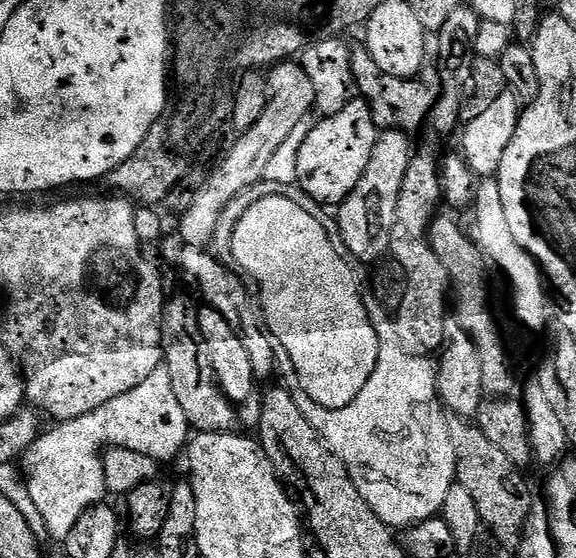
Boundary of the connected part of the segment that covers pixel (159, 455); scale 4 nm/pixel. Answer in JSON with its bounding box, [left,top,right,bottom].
[21,365,191,541]

